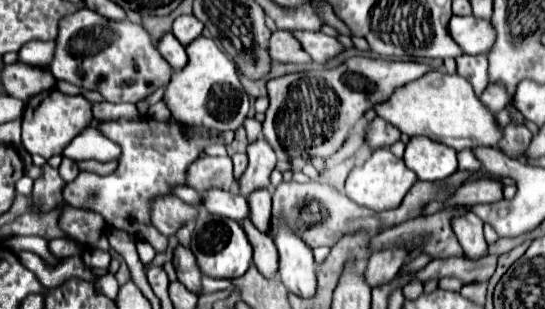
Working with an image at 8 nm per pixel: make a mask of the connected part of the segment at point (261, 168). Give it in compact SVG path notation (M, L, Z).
M256 139L248 145L248 161L248 169L238 183L238 191L244 197L258 187L270 185L270 173L276 167L276 153L268 147L266 139Z

